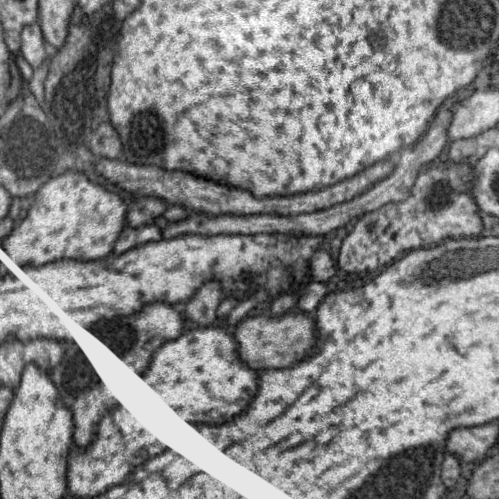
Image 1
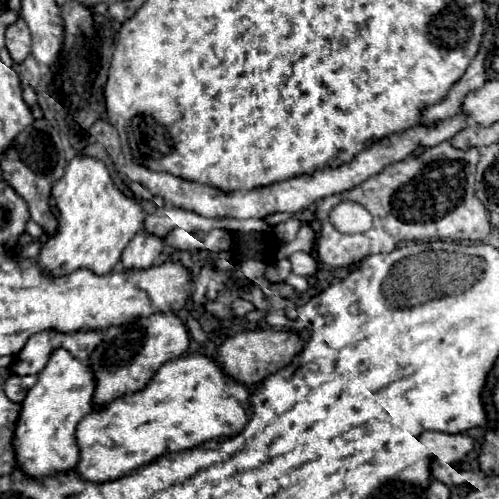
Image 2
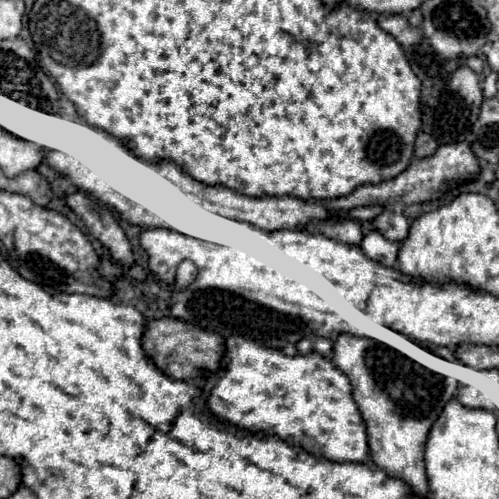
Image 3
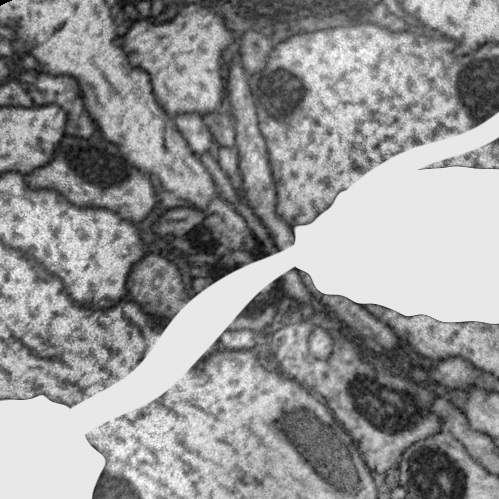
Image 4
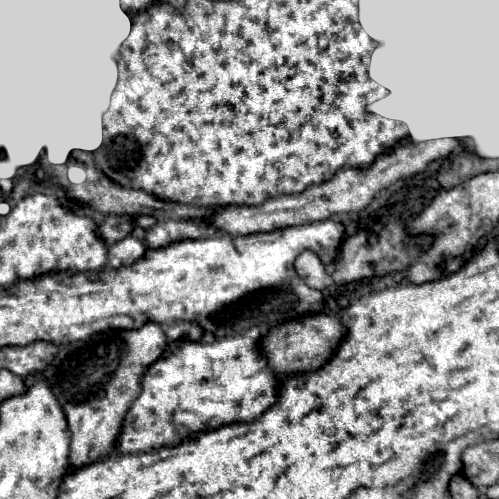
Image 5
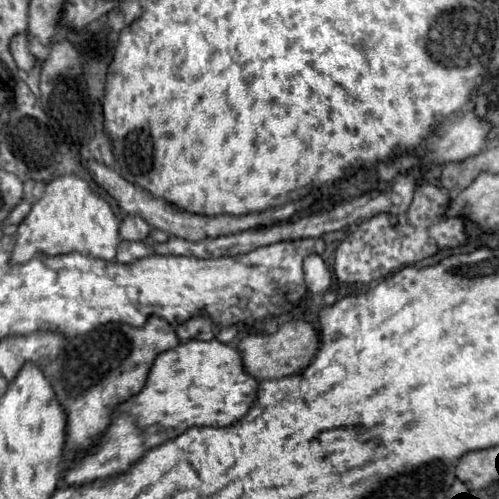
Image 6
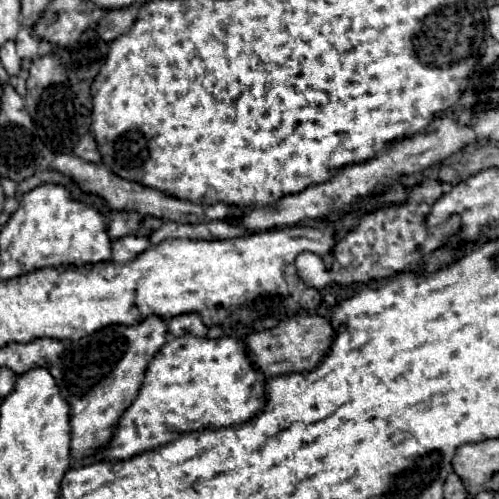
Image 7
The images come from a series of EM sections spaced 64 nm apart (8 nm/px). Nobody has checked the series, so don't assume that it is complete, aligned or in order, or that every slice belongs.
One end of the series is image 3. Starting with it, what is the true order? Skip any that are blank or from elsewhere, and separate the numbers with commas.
3, 5, 7, 6, 1, 4, 2

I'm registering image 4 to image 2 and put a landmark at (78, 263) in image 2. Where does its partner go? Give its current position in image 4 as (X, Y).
(151, 70)

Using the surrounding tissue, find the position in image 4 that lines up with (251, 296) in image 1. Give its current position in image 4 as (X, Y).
(190, 254)

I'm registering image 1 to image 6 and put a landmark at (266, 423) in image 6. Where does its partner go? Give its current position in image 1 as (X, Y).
(277, 416)

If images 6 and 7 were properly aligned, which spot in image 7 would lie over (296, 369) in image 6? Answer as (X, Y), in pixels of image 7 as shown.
(300, 365)

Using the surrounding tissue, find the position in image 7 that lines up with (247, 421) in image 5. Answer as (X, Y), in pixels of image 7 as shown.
(247, 421)

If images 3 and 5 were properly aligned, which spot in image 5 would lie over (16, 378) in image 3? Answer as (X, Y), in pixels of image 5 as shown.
(476, 368)

